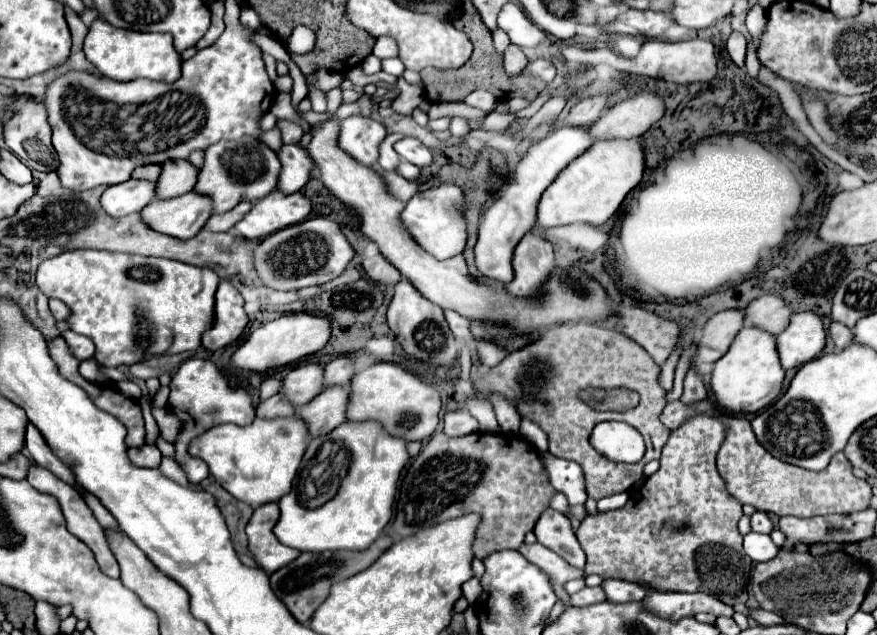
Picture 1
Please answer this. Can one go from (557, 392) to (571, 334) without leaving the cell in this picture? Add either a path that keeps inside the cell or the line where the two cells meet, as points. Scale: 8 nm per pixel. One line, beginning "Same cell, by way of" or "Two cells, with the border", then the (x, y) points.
Same cell, by way of (554, 363)

